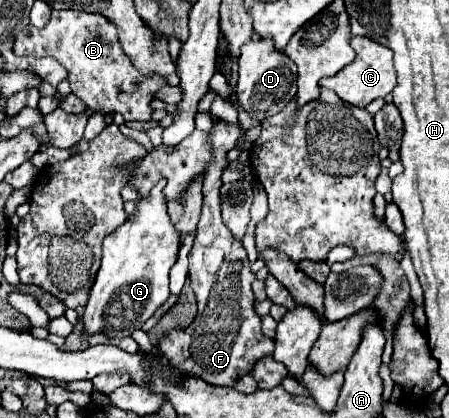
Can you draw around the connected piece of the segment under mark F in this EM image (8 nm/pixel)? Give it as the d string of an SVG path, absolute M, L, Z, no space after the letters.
M224 120L214 124L210 140L214 144L214 160L204 176L204 206L198 222L194 246L188 254L188 278L198 302L196 320L186 330L170 330L158 344L156 352L168 358L178 372L192 374L214 386L234 386L238 378L252 372L254 364L274 352L274 340L260 330L260 316L254 310L252 282L256 280L242 242L232 238L220 218L220 174L226 168L226 152L234 148L240 126L230 126Z

